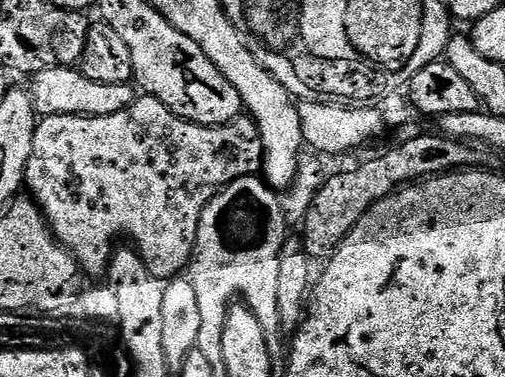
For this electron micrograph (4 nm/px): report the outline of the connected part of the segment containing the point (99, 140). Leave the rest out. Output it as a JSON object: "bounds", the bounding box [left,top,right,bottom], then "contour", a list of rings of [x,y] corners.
{"bounds":[25,96,262,280],"contour":[[[138,96],[134,99],[134,104],[124,112],[116,112],[116,116],[96,116],[95,118],[85,118],[84,116],[45,116],[39,121],[34,130],[34,151],[28,160],[26,169],[25,189],[29,197],[38,203],[42,209],[42,214],[46,217],[46,222],[50,226],[56,241],[66,247],[85,277],[101,279],[110,268],[110,257],[116,249],[114,238],[121,234],[127,234],[134,242],[142,242],[140,253],[147,263],[156,265],[156,274],[159,279],[169,280],[181,275],[190,265],[191,258],[194,257],[194,245],[198,235],[198,225],[203,208],[216,197],[218,191],[229,182],[235,182],[237,178],[254,176],[262,169],[262,141],[260,132],[253,118],[249,116],[239,116],[233,118],[230,123],[224,126],[198,126],[190,122],[187,118],[181,118],[179,114],[173,114],[167,106],[160,100],[149,96]]]}

